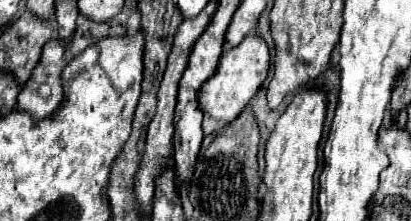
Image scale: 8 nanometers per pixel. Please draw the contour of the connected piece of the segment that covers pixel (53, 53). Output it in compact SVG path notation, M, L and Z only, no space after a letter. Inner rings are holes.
M51 39L45 43L41 61L17 97L17 109L29 113L35 121L51 115L63 99L61 69L67 65L63 55L65 43L61 39Z

